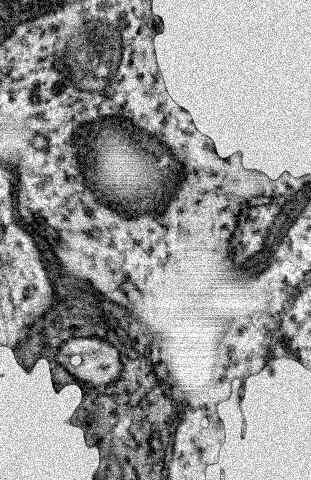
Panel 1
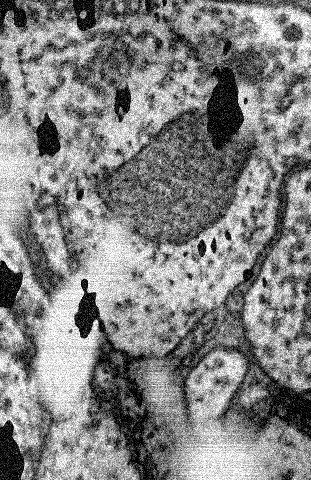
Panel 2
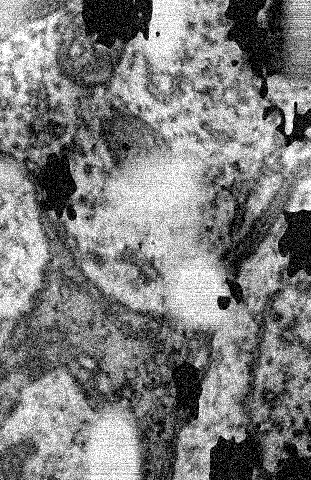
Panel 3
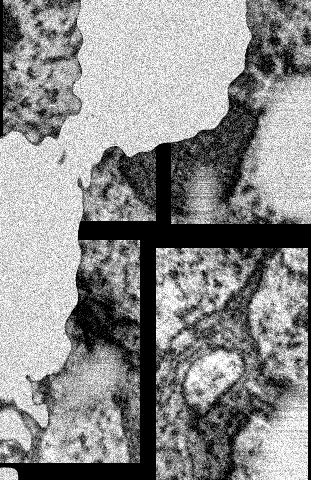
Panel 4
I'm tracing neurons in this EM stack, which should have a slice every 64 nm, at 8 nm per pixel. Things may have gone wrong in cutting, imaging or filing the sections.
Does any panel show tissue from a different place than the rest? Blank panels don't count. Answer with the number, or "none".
none

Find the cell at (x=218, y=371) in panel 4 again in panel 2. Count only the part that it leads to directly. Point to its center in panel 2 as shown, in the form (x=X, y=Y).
(x=209, y=388)

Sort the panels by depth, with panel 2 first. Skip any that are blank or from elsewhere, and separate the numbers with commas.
2, 4, 1, 3

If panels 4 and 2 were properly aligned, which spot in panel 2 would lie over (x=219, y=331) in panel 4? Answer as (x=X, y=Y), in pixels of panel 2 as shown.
(x=220, y=325)

